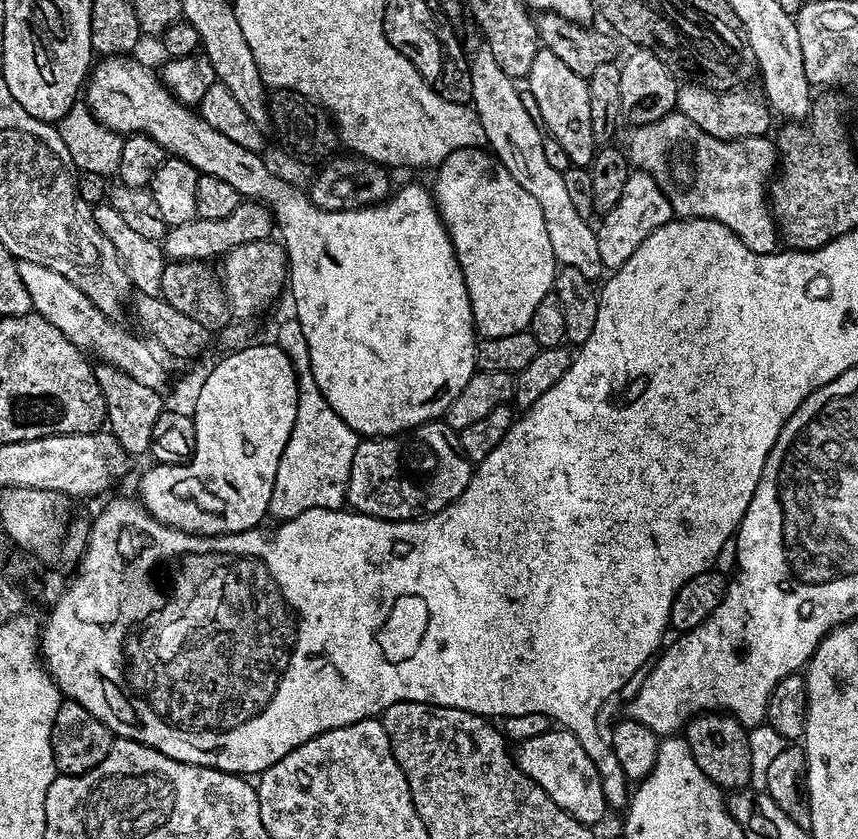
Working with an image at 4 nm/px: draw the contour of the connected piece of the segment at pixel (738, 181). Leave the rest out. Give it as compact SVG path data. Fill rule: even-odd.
M679 110L662 117L653 124L641 124L631 129L626 145L629 161L639 171L649 172L666 194L673 213L689 220L716 220L731 230L750 250L758 254L775 252L778 248L778 229L770 211L768 189L778 168L778 149L768 136L755 136L745 140L723 140L706 134L702 126L694 126Z

